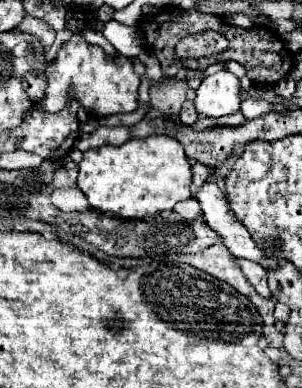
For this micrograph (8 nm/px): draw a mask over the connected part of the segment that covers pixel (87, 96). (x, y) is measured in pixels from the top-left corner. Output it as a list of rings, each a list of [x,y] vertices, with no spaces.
[[[76,33],[48,65],[48,87],[46,99],[40,103],[46,111],[60,111],[70,101],[78,101],[90,115],[106,117],[116,113],[130,113],[138,107],[138,85],[140,75],[136,75],[132,61],[124,55],[110,57],[100,47],[88,45],[80,33]]]

